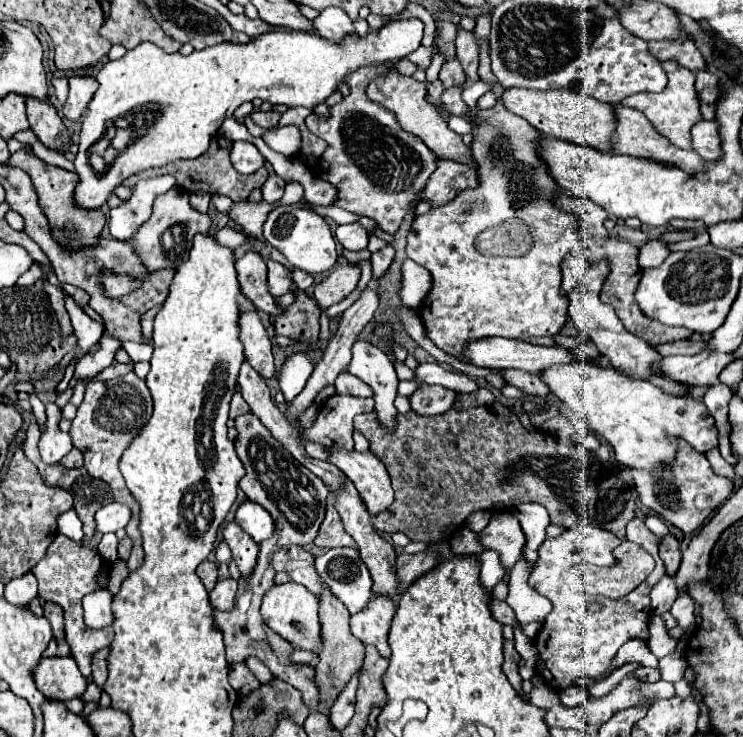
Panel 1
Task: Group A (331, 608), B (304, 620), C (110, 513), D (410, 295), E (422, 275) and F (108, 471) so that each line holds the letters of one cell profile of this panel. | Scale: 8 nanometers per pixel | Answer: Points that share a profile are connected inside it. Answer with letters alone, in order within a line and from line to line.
A
B
C
D E
F

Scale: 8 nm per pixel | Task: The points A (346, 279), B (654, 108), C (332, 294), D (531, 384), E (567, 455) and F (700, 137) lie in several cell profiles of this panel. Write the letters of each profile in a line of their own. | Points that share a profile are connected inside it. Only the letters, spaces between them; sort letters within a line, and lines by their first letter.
A C
B
D
E
F

